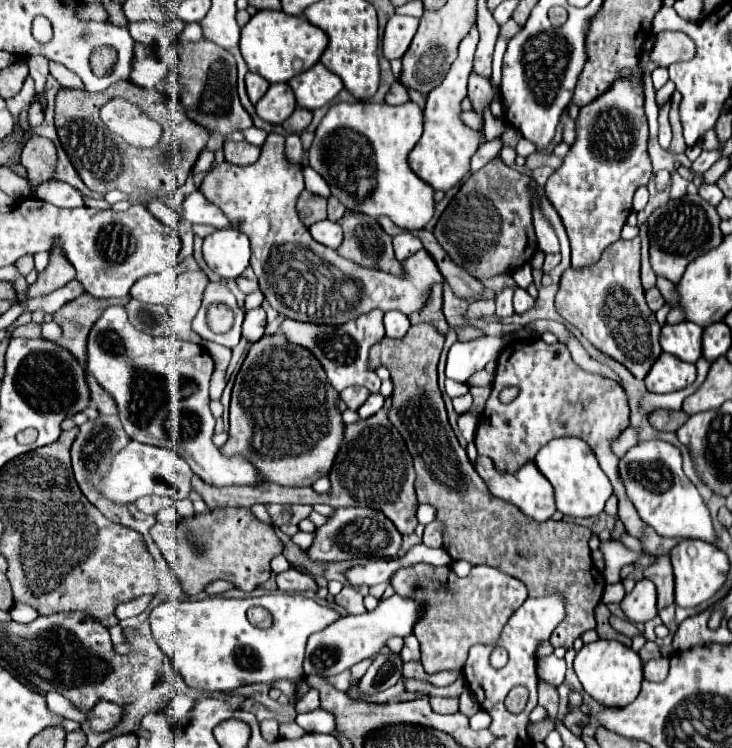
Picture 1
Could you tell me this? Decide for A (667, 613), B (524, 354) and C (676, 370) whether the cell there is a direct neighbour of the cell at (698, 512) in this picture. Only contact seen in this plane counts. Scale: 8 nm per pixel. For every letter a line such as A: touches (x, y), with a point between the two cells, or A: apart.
A: apart
B: touches (627, 495)
C: apart

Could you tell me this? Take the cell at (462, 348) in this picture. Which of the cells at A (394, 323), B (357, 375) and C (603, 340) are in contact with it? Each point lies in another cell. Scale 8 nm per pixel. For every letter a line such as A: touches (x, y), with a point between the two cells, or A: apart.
A: apart
B: apart
C: apart

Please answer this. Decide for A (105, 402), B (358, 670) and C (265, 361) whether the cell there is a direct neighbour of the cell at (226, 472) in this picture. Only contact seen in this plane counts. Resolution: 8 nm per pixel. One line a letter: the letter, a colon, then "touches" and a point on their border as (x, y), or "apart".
A: touches (99, 383)
B: apart
C: touches (246, 459)

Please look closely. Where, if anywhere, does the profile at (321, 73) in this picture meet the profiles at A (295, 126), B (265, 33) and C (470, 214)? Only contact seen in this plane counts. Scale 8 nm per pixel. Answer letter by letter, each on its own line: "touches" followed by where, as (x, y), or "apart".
A: touches (305, 108)
B: touches (303, 71)
C: apart

